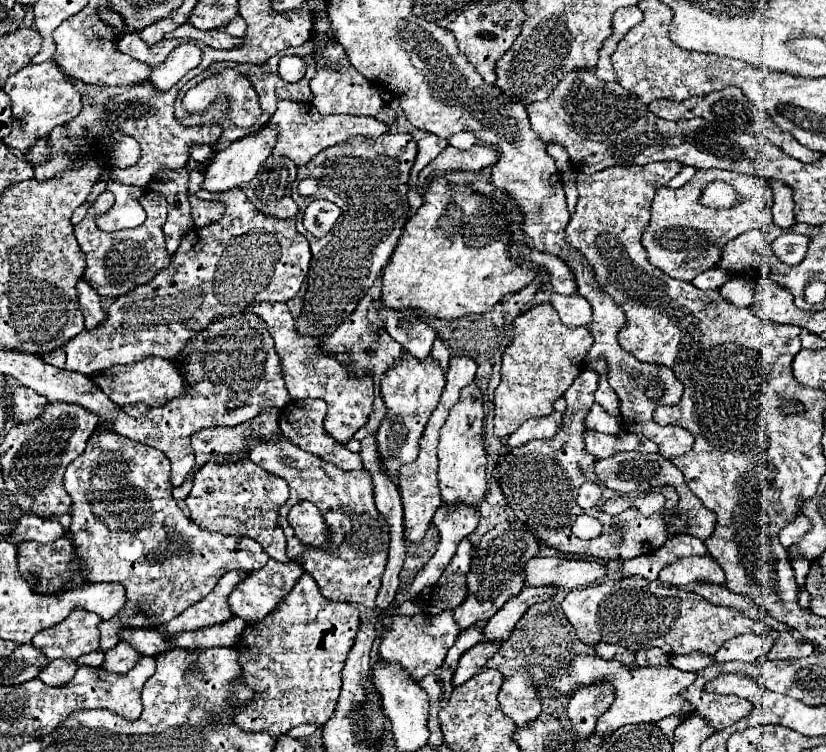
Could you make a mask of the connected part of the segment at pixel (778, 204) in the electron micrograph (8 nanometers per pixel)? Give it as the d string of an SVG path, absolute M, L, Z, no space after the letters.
M774 180L770 182L772 190L774 190L774 224L778 224L780 228L792 228L796 224L794 220L794 202L792 202L792 188L784 186L782 182Z

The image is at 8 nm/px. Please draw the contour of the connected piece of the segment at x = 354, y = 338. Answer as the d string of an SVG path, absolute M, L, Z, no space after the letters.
M366 296L360 300L358 308L350 314L350 318L340 326L336 328L334 334L326 336L322 340L322 350L324 354L336 354L340 358L340 362L348 364L350 366L350 374L354 376L364 376L366 372L370 374L370 378L374 378L374 394L376 394L376 402L374 402L374 410L372 410L372 418L370 422L366 422L366 426L370 426L370 432L376 432L380 422L384 420L386 416L386 406L382 402L382 396L380 396L380 378L382 374L388 370L388 366L394 364L394 360L404 352L400 344L396 344L388 332L384 328L378 328L374 324L368 322L366 318L366 312L368 312L368 306L372 304L372 296Z

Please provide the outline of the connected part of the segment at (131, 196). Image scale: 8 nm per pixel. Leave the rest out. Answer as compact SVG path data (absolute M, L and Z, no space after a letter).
M106 178L106 188L116 196L116 204L110 212L98 218L100 230L126 230L144 224L146 214L138 202L138 198L142 196L142 188L126 186L110 178Z

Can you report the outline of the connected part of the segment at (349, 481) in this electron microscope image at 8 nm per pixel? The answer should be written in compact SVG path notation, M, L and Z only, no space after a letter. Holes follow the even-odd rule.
M288 438L280 442L276 440L250 442L248 458L260 468L264 468L266 472L278 478L284 478L288 482L290 498L280 508L280 526L284 528L284 534L288 540L288 546L286 546L288 558L302 564L302 568L316 580L324 598L336 600L336 602L372 606L376 610L374 600L380 590L380 578L384 574L386 560L388 560L390 534L388 534L388 524L384 522L384 516L376 510L376 504L372 498L372 480L368 472L366 470L344 472L338 466L324 462L322 458L310 452L304 452ZM302 500L310 500L322 512L324 522L328 526L330 542L334 544L332 550L304 546L296 538L286 516L290 508Z

